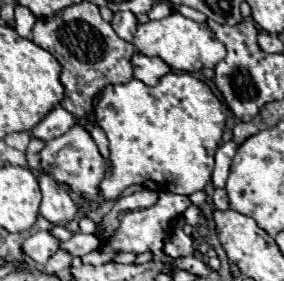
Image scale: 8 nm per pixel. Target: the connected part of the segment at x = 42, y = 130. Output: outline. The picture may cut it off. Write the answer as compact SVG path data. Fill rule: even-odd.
M56 105L34 129L32 129L32 135L42 139L42 141L50 141L54 137L60 137L64 135L72 125L76 125L78 119L68 113L62 105Z

